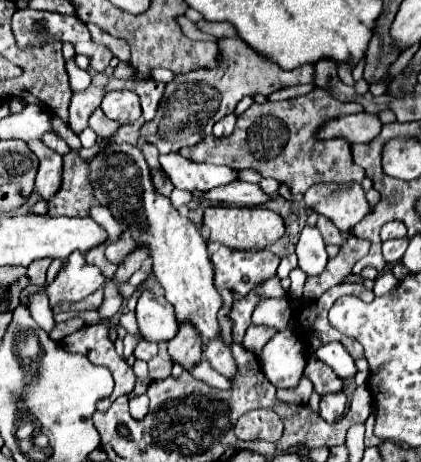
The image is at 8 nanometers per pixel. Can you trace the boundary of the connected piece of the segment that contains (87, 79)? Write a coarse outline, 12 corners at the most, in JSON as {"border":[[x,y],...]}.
{"border":[[74,57],[65,67],[73,93],[91,85],[91,73],[79,69]]}

